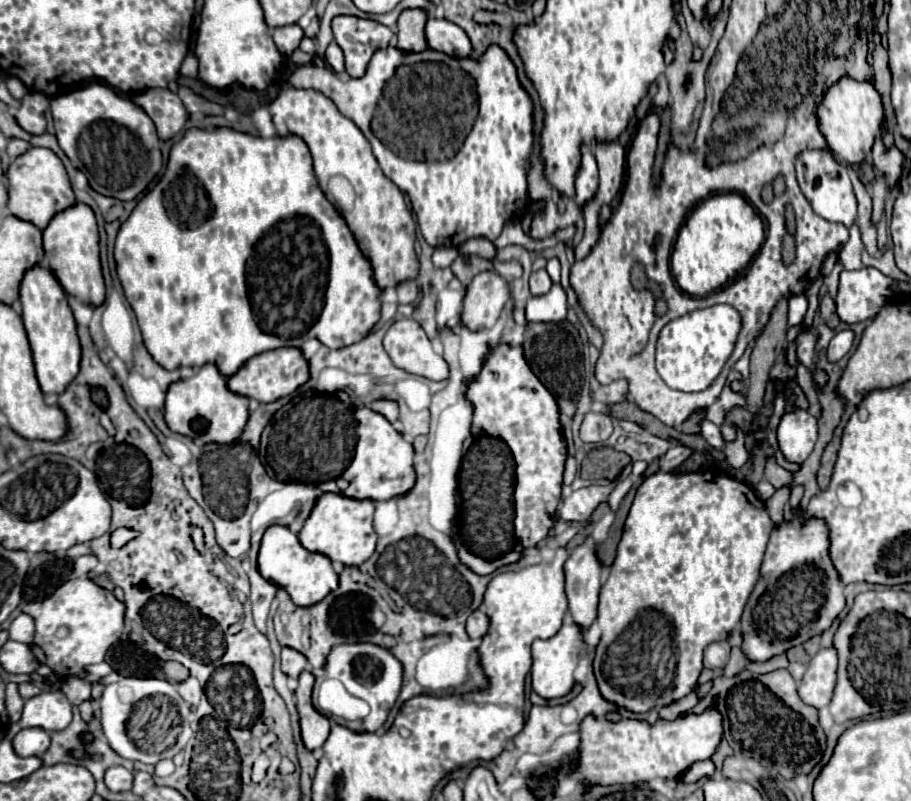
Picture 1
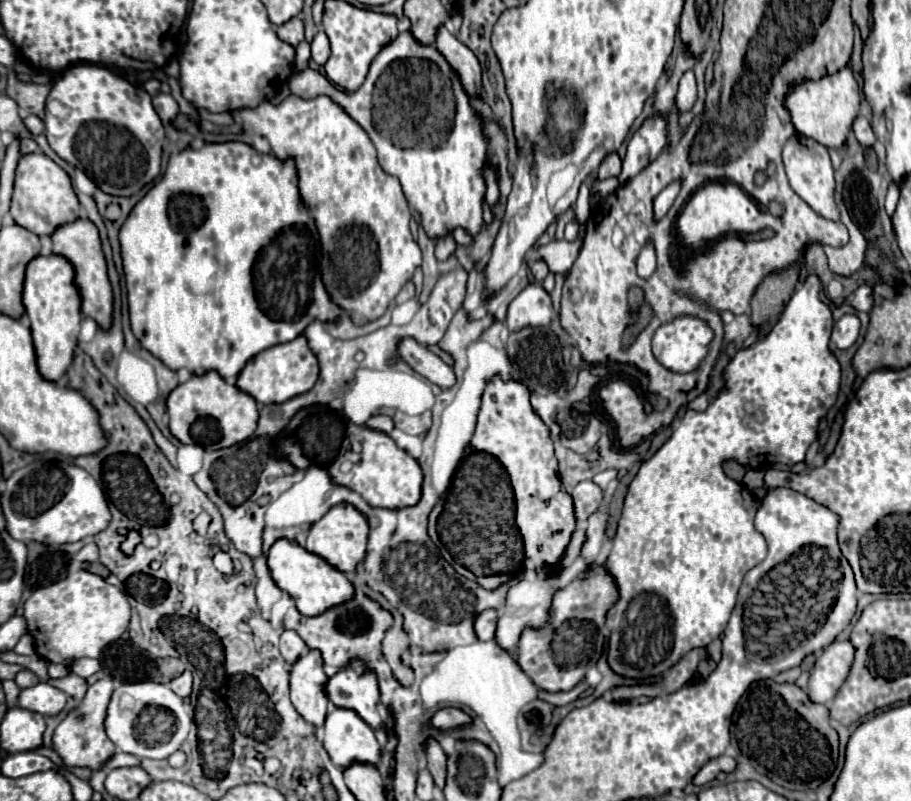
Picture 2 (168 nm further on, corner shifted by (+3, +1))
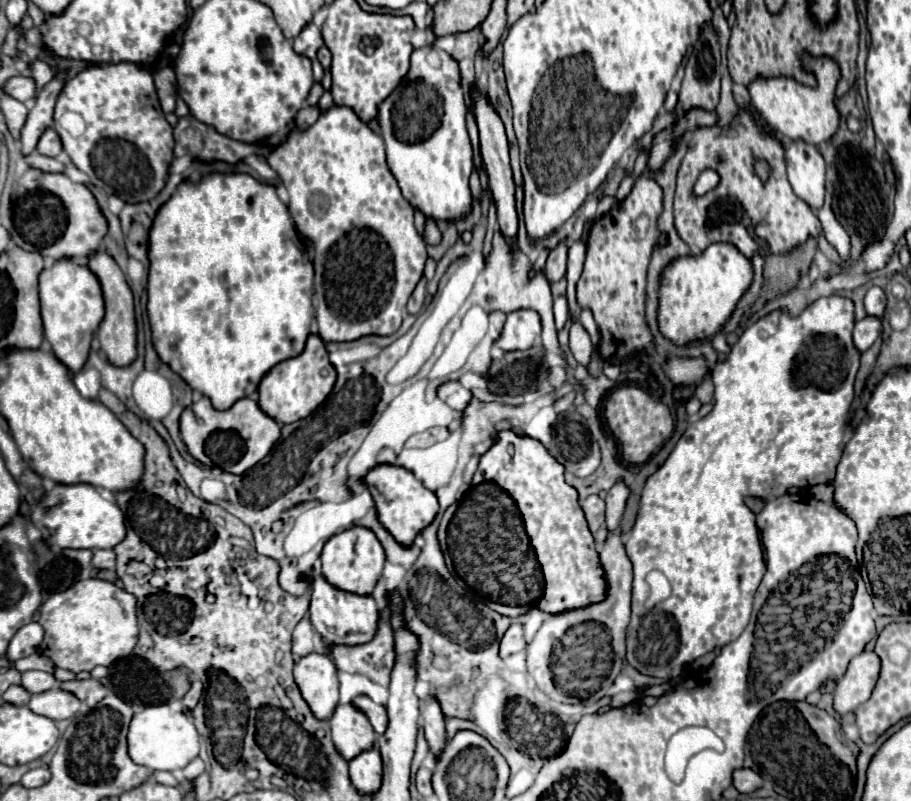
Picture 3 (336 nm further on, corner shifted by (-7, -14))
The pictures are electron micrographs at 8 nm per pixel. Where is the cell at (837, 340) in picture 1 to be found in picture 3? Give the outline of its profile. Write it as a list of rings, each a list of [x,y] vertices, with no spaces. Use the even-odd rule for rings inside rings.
[[[866,316],[862,320],[856,322],[854,326],[854,344],[860,352],[866,352],[874,340],[880,336],[882,332],[882,322],[880,318],[874,318],[874,316]]]

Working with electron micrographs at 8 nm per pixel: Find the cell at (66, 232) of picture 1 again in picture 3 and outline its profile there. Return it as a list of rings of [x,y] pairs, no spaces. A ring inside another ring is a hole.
[[[104,250],[90,256],[88,268],[98,276],[100,284],[102,284],[102,292],[104,292],[104,304],[106,304],[106,316],[104,316],[104,320],[96,332],[100,346],[102,346],[102,350],[104,350],[104,354],[112,366],[118,366],[118,368],[130,366],[138,354],[136,352],[136,316],[134,316],[132,292],[130,292],[126,278],[124,278],[122,270],[118,268],[118,264]]]

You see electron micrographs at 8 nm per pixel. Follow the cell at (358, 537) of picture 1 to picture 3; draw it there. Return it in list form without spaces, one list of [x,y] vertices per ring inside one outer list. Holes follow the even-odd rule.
[[[354,526],[354,528],[348,528],[348,530],[332,536],[324,544],[320,560],[322,560],[322,574],[332,586],[346,590],[346,592],[352,592],[352,594],[368,596],[368,594],[372,594],[372,590],[382,574],[384,550],[382,550],[380,542],[372,530]]]

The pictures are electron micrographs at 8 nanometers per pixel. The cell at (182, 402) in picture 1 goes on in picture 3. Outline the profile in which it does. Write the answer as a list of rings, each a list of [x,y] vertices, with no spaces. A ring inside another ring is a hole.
[[[208,398],[190,404],[180,416],[180,436],[188,452],[208,468],[222,468],[230,474],[244,474],[258,464],[280,438],[280,424],[270,418],[252,398],[238,400],[230,410],[216,410]]]

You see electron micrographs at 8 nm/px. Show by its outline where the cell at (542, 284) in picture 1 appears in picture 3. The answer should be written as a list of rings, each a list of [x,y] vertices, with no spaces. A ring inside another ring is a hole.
[[[558,242],[556,248],[552,248],[548,260],[546,260],[546,276],[550,282],[560,280],[566,274],[566,262],[568,262],[568,242]]]

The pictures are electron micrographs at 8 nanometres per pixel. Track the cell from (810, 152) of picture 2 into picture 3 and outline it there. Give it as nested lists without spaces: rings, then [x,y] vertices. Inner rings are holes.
[[[780,140],[786,158],[786,172],[792,190],[808,206],[820,208],[824,202],[826,164],[814,144],[804,140]]]

